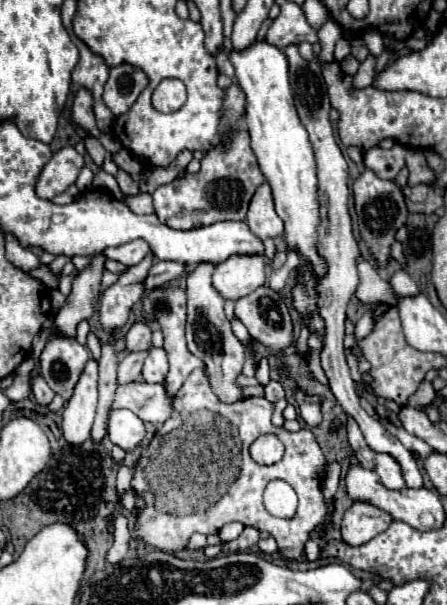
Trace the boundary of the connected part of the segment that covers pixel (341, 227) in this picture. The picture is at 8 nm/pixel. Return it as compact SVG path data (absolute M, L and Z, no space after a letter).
M287 45L285 47L285 55L289 61L289 79L291 79L291 89L293 89L293 97L295 97L295 107L299 113L301 123L305 125L307 133L309 133L309 141L313 145L315 151L315 159L317 159L317 177L319 177L319 199L321 199L321 225L319 225L319 253L327 259L329 265L329 273L325 279L321 279L319 283L319 313L325 321L327 333L323 339L323 349L321 349L321 367L329 379L329 387L337 399L337 403L343 407L343 411L347 415L351 415L357 425L361 427L367 445L377 451L377 453L387 453L391 455L403 471L403 479L407 483L407 487L423 487L423 479L421 479L421 471L417 467L417 461L413 457L413 453L409 449L405 449L401 445L401 441L397 437L393 437L375 417L371 417L359 403L359 397L353 389L353 379L351 379L351 371L345 359L345 351L343 351L343 339L345 339L345 307L347 301L353 297L355 287L359 283L359 275L357 275L357 255L359 255L359 247L357 241L353 239L353 231L351 231L351 215L349 215L349 189L347 189L347 161L341 153L341 149L335 143L333 137L333 129L331 129L331 121L329 121L329 97L327 97L327 85L323 81L321 75L321 67L315 61L305 61L299 55L297 45Z

